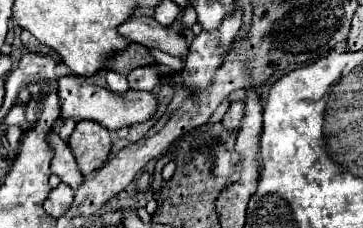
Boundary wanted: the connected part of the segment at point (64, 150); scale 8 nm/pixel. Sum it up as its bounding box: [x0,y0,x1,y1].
[47,132,83,190]

